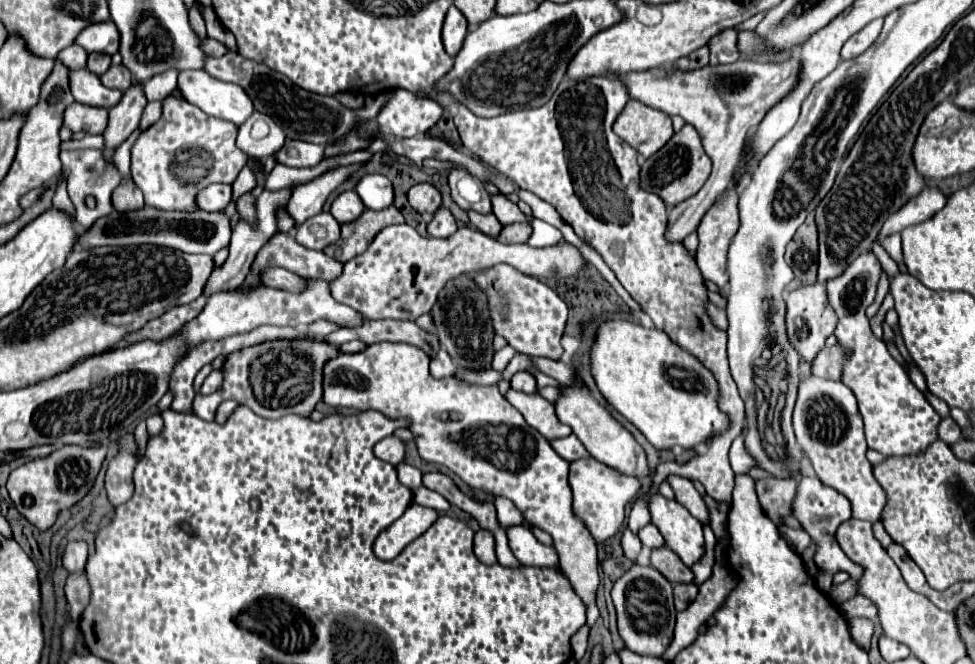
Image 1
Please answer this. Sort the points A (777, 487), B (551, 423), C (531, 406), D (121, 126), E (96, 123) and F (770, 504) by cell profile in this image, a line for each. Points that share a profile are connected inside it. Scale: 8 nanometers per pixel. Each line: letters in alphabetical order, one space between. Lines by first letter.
A F
B C
D
E

